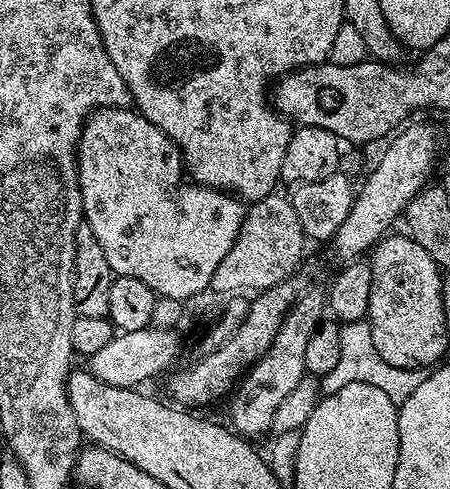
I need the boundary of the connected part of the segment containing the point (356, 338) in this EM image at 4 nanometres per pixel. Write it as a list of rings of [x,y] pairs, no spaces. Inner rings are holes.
[[[350,322],[341,326],[340,337],[340,360],[339,364],[332,369],[332,372],[319,378],[319,392],[323,396],[339,392],[345,385],[368,384],[375,385],[378,389],[384,389],[395,406],[401,406],[404,401],[412,395],[417,386],[427,380],[429,370],[423,366],[412,368],[394,366],[384,361],[376,348],[372,338],[372,331],[369,322]]]

